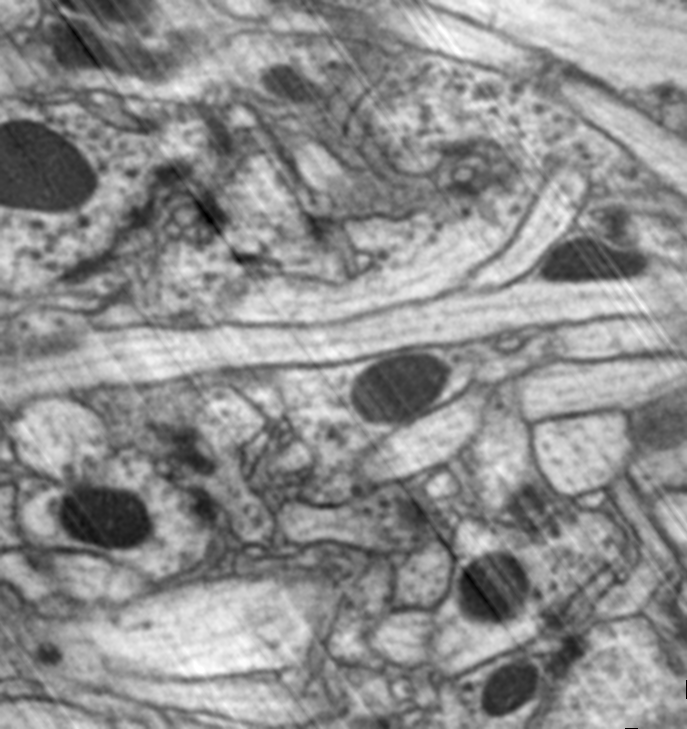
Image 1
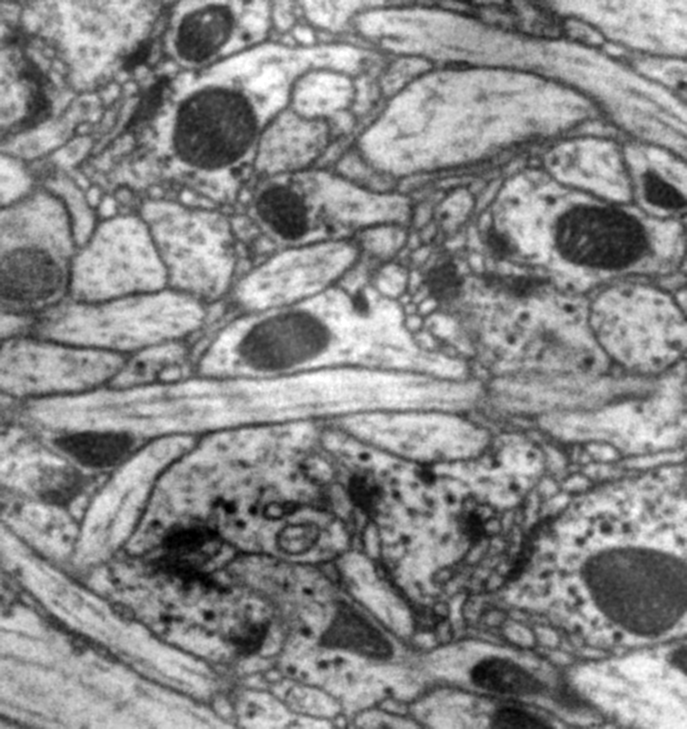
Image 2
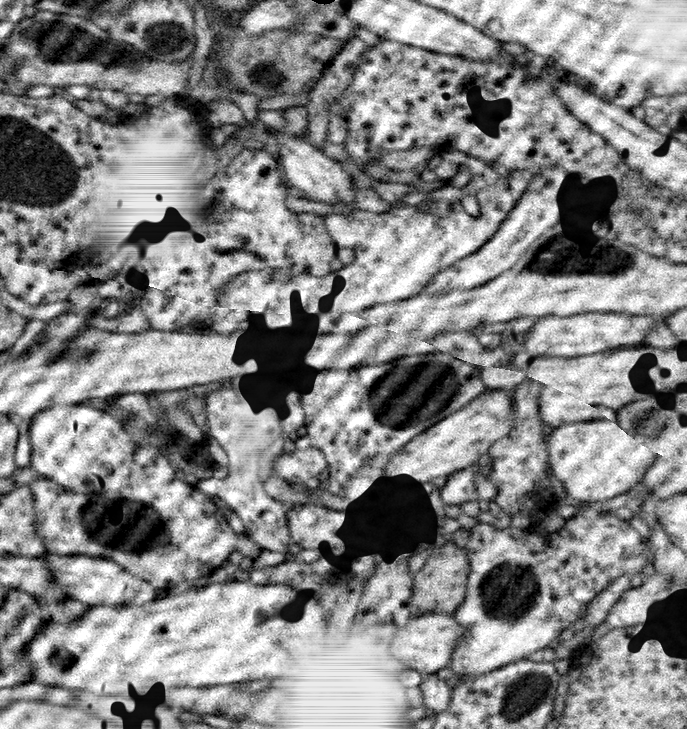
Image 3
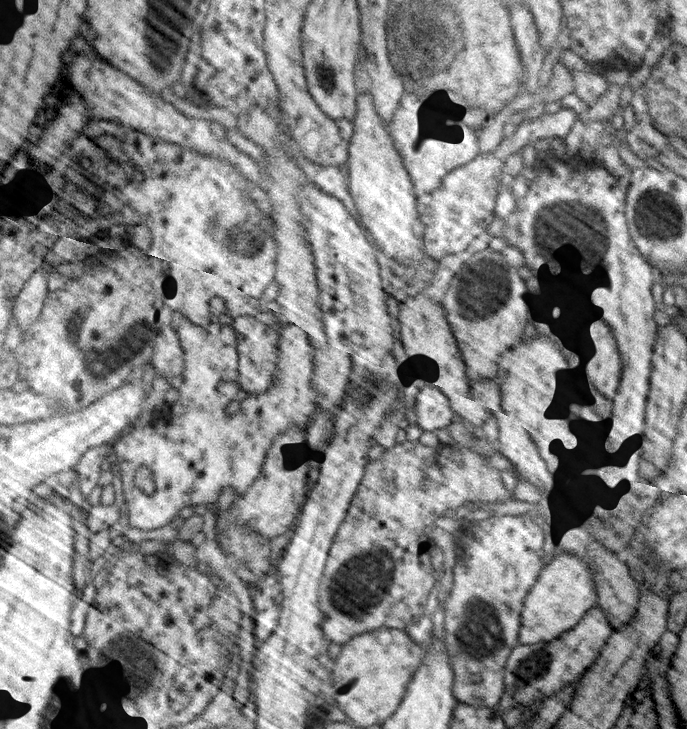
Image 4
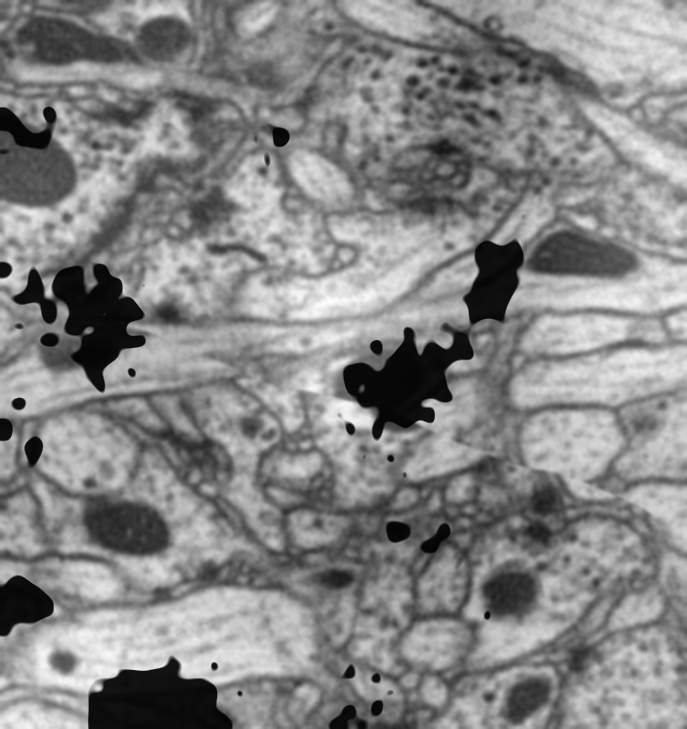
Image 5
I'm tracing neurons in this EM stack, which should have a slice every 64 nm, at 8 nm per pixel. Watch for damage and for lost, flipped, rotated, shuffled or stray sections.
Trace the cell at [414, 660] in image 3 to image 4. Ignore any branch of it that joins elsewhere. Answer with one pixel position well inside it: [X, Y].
[602, 361]

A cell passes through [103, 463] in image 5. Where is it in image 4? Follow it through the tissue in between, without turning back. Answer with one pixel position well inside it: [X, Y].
[370, 676]

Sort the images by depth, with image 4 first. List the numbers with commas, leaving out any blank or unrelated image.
4, 2, 1, 3, 5

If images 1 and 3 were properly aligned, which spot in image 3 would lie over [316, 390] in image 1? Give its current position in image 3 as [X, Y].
[332, 395]

